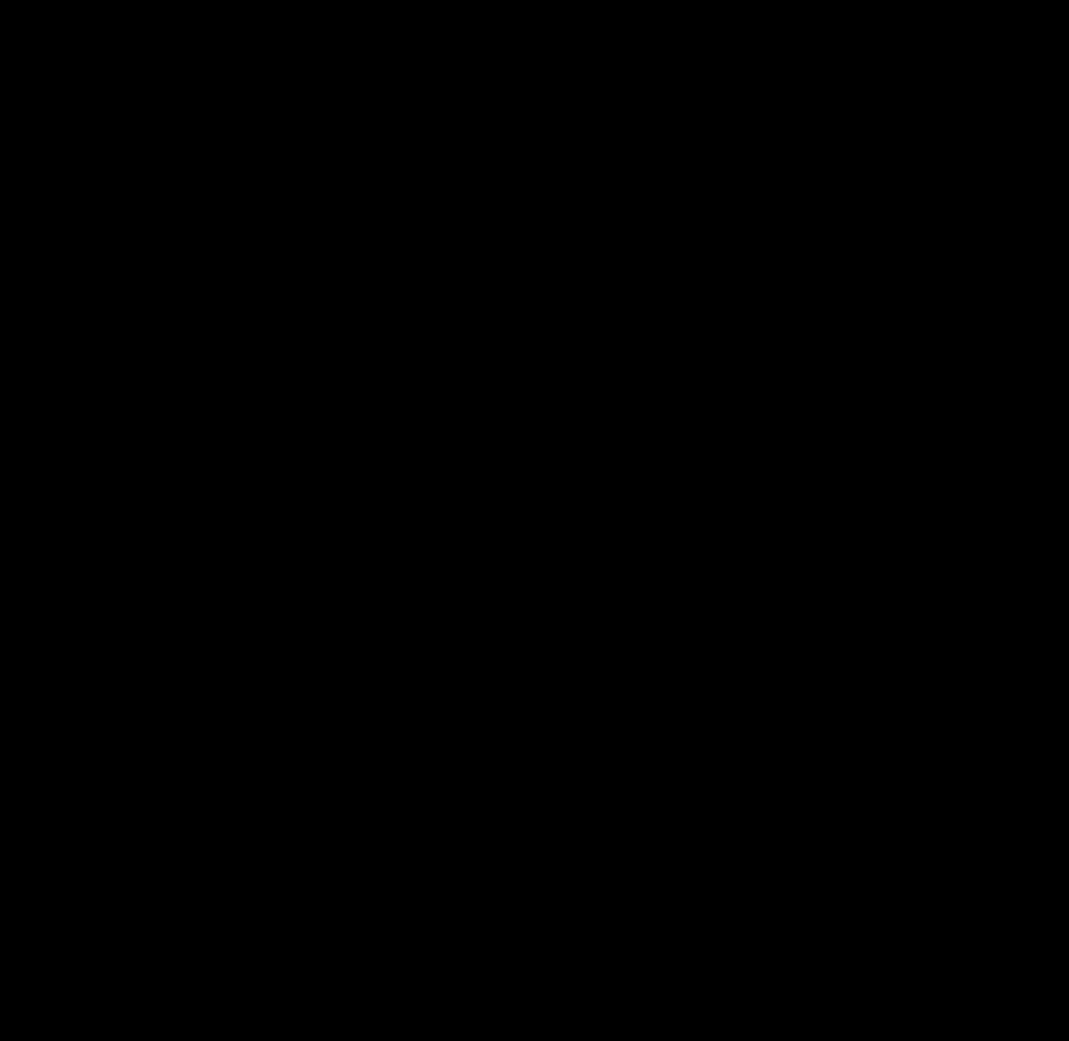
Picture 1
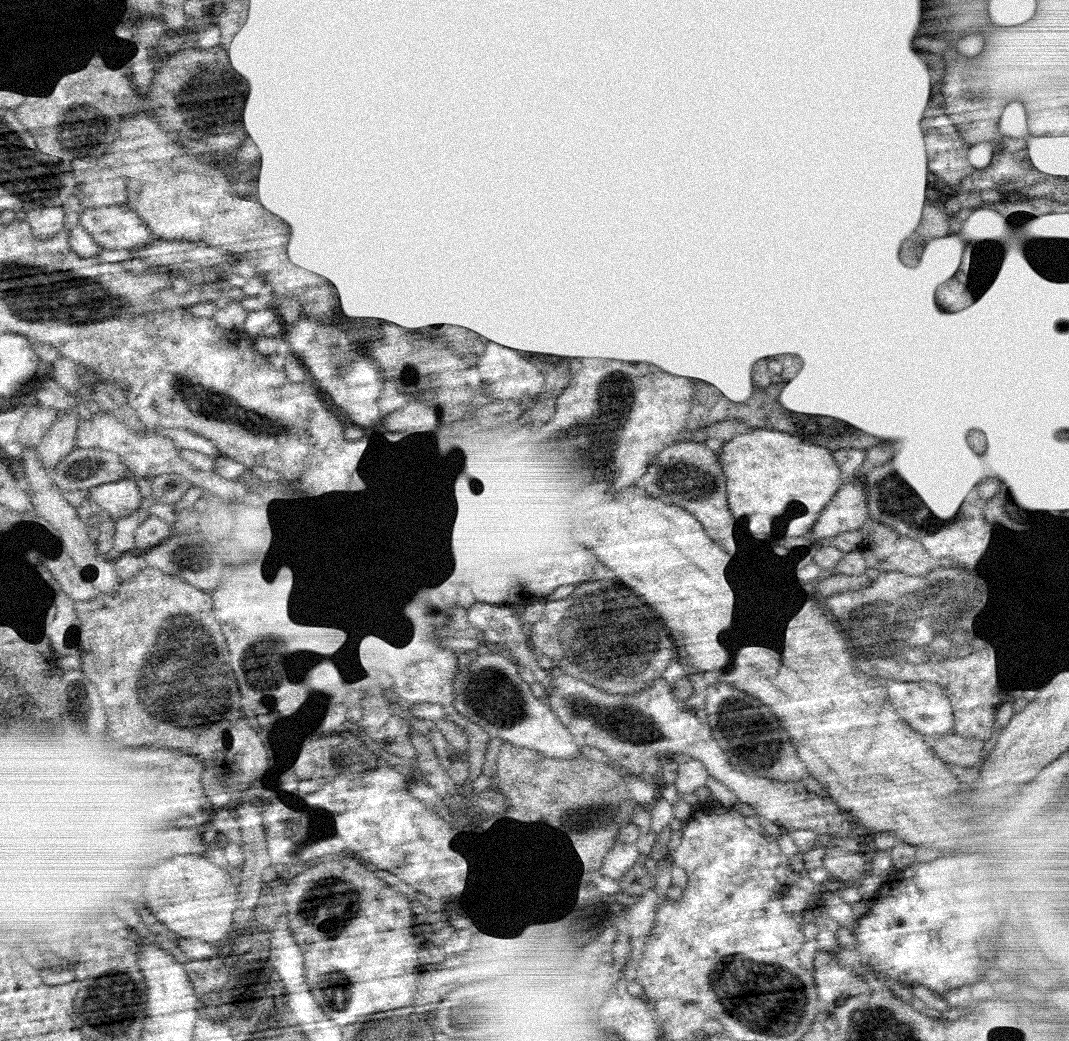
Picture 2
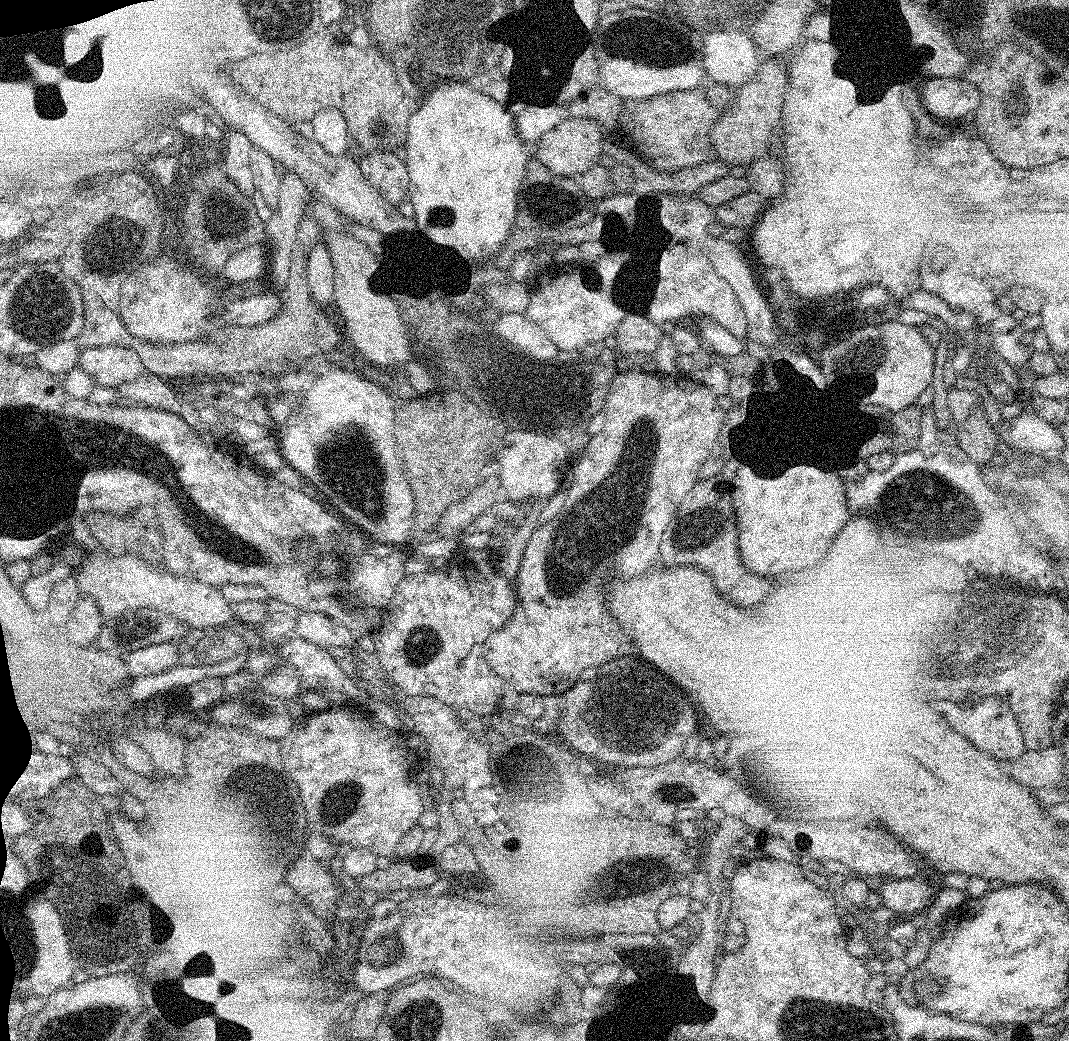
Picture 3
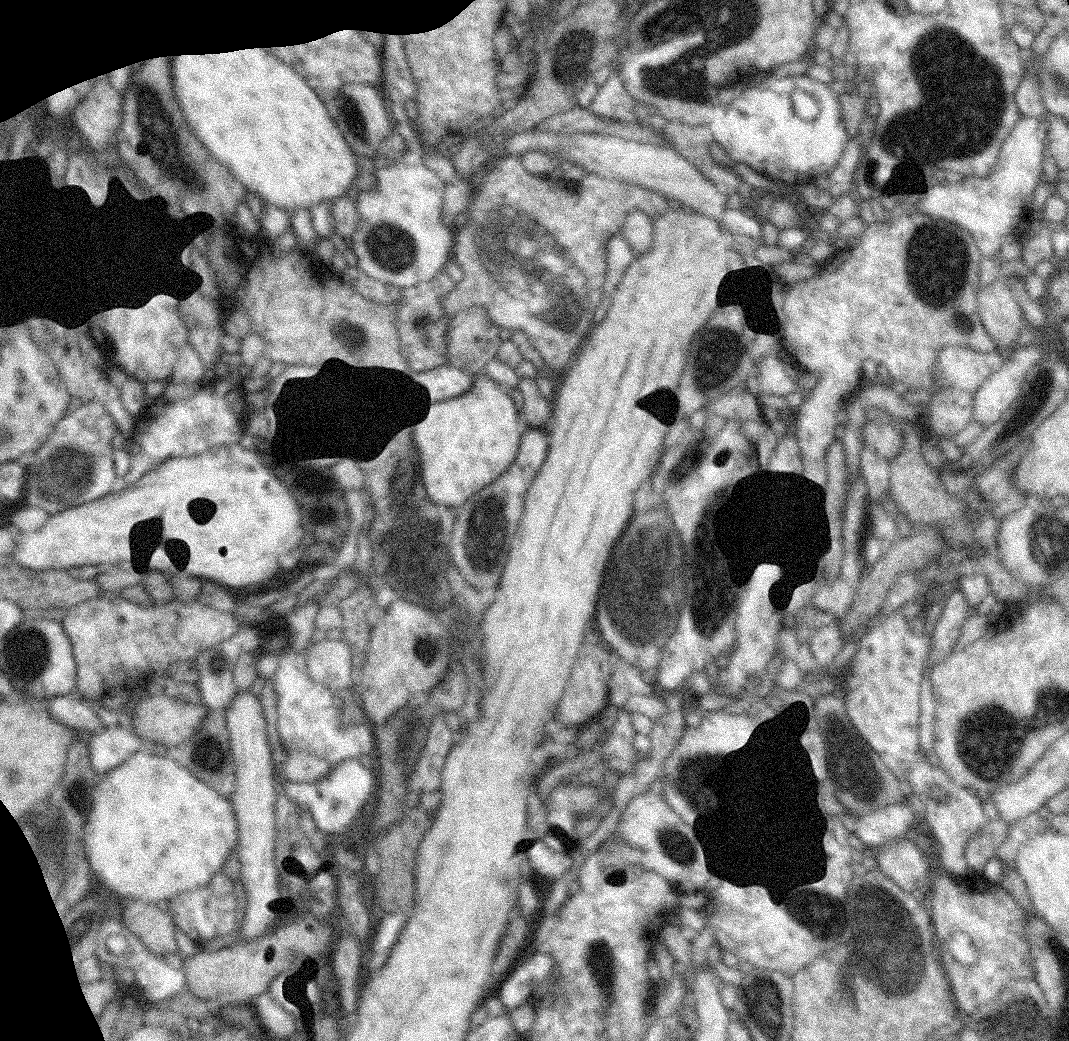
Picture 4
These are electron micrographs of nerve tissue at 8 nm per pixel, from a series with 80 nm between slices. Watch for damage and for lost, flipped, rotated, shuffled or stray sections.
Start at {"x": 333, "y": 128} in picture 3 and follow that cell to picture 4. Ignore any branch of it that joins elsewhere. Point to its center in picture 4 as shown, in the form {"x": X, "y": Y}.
{"x": 156, "y": 981}

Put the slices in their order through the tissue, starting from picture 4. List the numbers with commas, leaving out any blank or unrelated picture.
4, 2, 3

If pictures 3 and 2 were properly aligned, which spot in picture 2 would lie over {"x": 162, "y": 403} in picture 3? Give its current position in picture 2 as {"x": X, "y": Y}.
{"x": 156, "y": 265}

